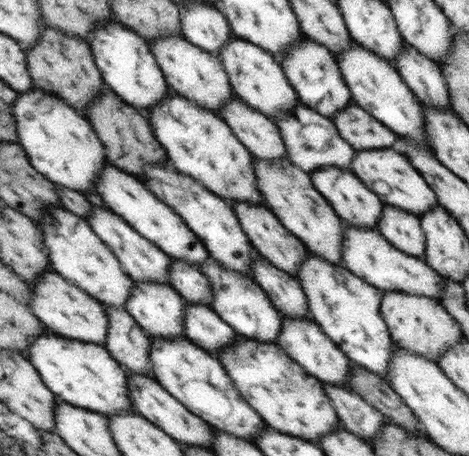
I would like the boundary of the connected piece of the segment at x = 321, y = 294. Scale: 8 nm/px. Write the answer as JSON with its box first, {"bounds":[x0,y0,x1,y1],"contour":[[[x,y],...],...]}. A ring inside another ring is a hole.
{"bounds":[296,250,394,382],"contour":[[[309,250],[304,260],[296,278],[305,291],[313,322],[350,358],[352,364],[374,372],[388,382],[394,350],[392,336],[380,312],[383,292],[344,266],[327,262]]]}

